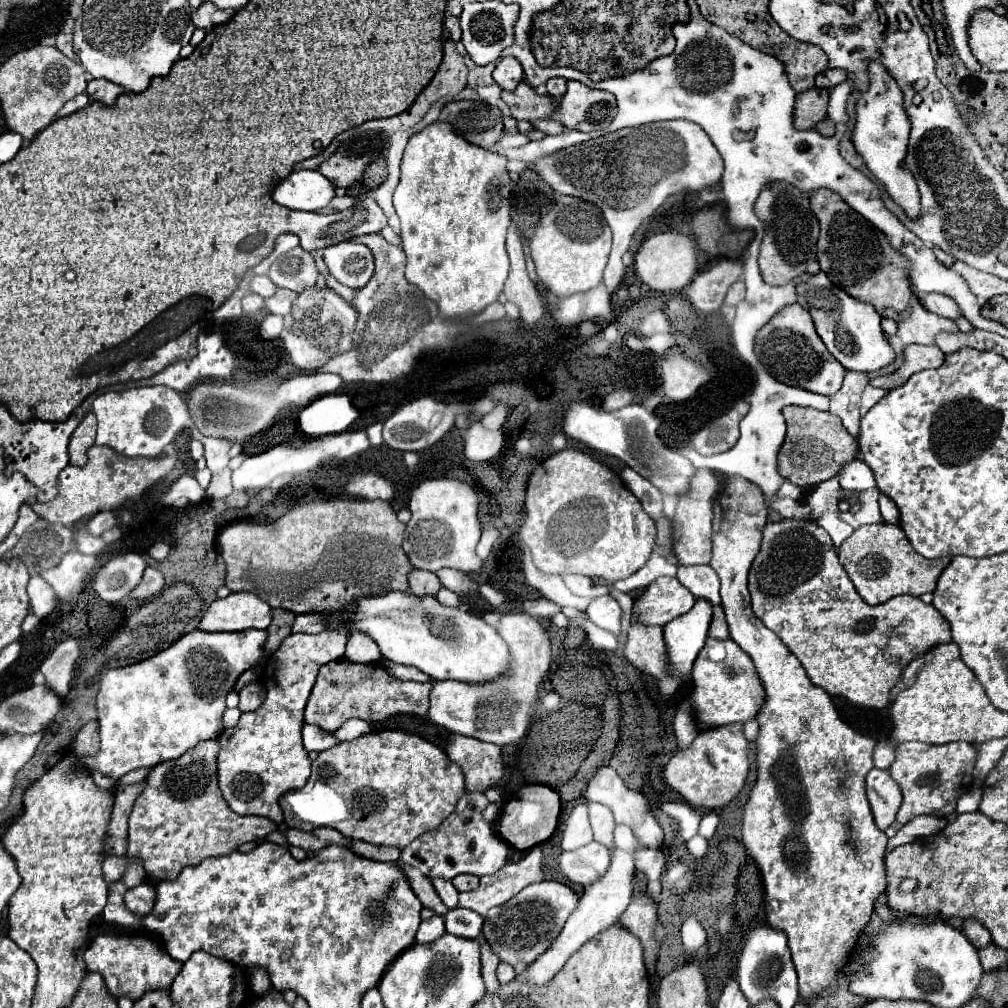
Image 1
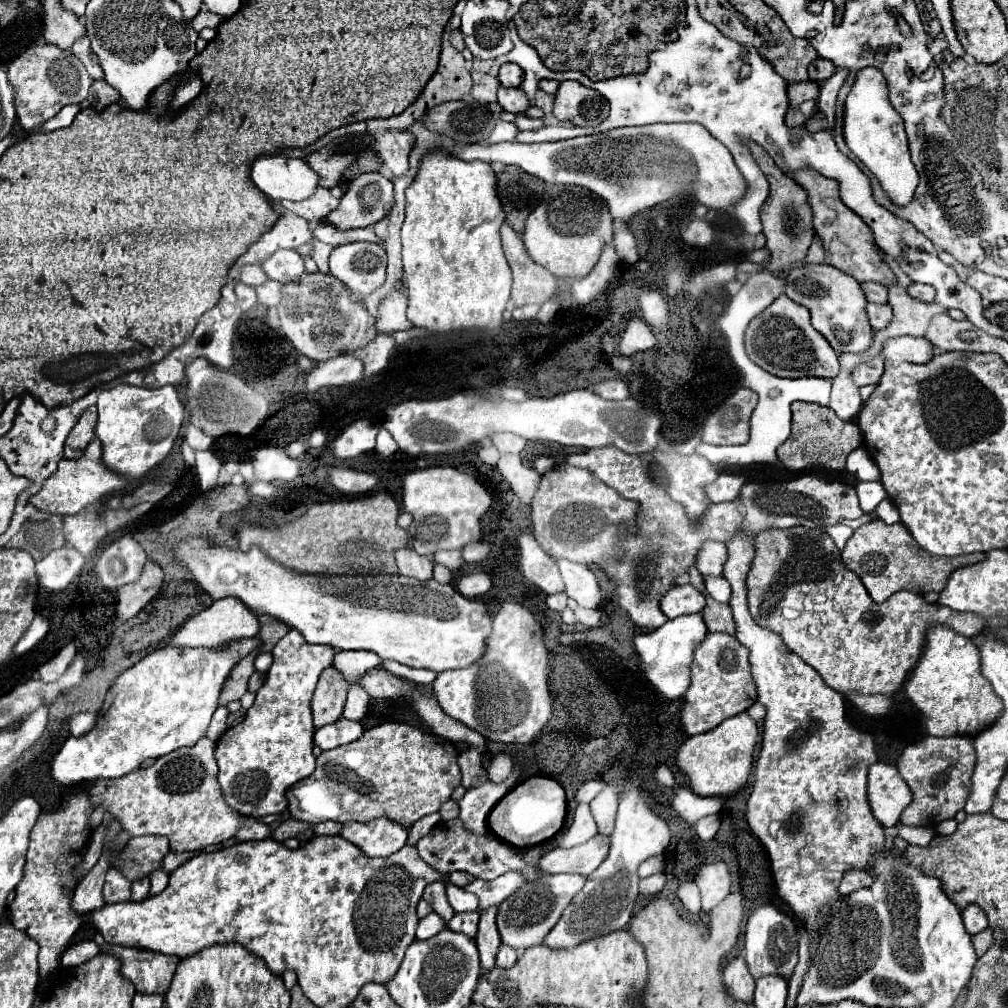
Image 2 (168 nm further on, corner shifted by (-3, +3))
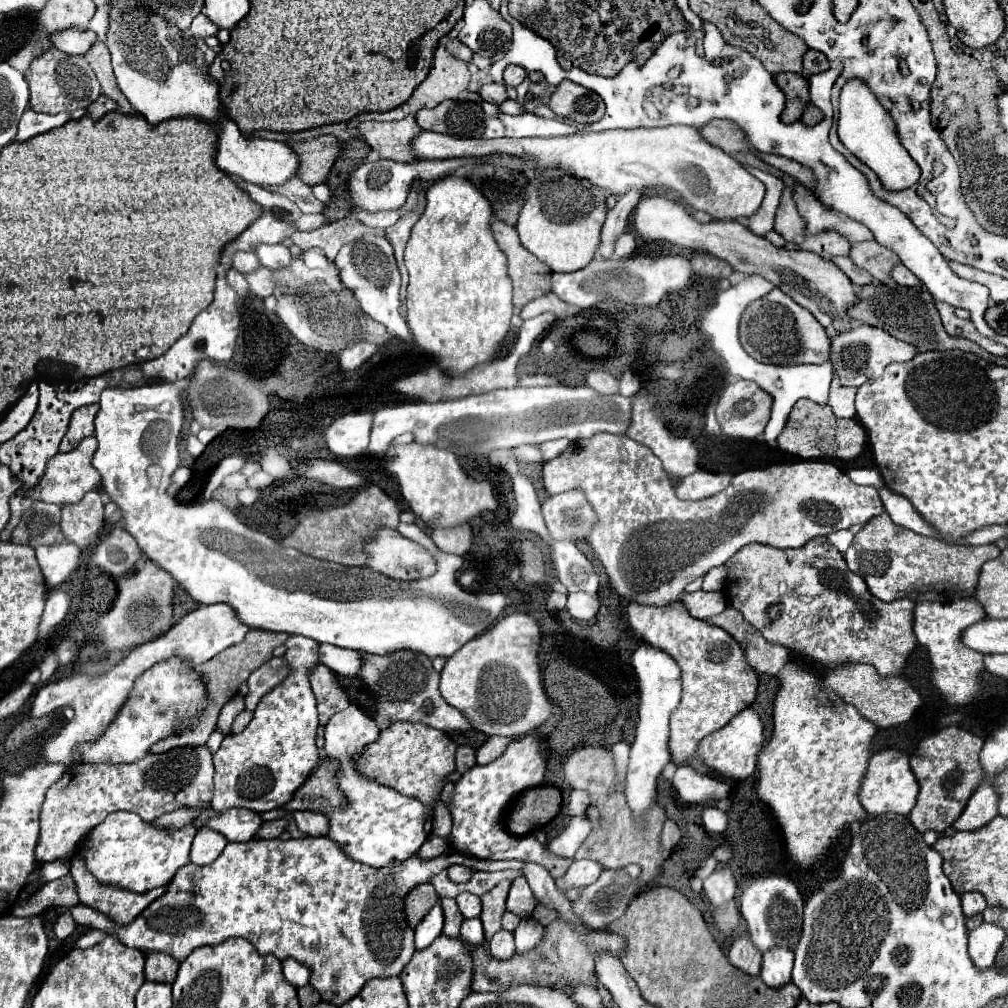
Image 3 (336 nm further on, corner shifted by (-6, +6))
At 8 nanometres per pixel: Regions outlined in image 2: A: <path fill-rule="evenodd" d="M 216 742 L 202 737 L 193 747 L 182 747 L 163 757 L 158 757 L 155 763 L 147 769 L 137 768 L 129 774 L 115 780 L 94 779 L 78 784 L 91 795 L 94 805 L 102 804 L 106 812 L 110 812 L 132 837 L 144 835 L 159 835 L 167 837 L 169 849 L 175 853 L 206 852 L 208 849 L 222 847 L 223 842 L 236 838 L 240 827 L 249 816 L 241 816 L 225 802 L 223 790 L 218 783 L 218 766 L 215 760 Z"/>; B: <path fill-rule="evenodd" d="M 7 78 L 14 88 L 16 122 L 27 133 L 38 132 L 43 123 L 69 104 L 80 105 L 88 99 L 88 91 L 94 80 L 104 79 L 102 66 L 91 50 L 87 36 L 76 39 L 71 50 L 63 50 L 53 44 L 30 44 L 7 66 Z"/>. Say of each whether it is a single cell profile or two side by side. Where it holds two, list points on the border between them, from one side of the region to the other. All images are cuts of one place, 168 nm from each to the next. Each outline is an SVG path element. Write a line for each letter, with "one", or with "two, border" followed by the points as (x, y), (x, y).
A: one
B: two, border (69, 50), (82, 65), (94, 79)

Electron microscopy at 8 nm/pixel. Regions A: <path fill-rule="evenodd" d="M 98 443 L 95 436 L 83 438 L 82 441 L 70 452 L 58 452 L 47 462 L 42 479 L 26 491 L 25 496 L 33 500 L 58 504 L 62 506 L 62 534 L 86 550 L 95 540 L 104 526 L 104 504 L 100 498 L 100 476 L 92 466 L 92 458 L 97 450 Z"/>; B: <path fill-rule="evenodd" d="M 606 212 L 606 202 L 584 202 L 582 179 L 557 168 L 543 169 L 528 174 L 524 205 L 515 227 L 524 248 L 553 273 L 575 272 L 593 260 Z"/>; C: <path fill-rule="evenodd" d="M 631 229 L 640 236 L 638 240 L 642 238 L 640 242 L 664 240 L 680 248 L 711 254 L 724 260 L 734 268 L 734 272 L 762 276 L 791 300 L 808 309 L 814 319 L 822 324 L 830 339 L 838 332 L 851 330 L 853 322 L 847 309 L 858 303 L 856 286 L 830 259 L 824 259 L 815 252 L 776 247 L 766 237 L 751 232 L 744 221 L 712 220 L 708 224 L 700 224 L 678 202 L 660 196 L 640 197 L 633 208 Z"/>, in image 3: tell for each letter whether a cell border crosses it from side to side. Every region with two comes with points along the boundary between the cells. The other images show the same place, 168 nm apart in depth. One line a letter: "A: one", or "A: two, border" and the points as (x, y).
A: two, border (95, 490), (91, 489), (77, 502), (66, 503), (62, 506)
B: one
C: one

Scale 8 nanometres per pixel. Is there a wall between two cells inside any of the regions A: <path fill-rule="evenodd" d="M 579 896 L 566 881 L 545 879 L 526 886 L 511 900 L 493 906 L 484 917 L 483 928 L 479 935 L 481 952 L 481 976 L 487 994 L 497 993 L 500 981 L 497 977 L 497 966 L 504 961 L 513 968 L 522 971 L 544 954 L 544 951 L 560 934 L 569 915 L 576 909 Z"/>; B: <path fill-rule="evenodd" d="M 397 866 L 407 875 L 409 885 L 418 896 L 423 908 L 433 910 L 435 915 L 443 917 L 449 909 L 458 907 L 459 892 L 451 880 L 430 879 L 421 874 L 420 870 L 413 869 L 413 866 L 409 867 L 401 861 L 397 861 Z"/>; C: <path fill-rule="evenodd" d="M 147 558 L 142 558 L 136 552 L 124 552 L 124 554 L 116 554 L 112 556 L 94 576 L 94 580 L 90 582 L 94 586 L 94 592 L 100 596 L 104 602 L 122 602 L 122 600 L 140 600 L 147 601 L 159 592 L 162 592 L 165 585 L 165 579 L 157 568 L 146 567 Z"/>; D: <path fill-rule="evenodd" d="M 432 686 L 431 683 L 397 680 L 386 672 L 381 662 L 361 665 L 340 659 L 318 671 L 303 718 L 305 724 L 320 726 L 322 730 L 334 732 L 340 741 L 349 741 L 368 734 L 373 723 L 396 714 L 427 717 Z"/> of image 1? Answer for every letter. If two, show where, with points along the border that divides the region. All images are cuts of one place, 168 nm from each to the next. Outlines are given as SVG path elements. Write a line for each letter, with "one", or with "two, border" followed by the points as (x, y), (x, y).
A: two, border (481, 935), (491, 948), (500, 961)
B: two, border (431, 879), (431, 884), (437, 895), (448, 909)
C: two, border (147, 567), (137, 584), (127, 594), (127, 598)
D: two, border (371, 724), (360, 717), (354, 716), (347, 719), (334, 732)

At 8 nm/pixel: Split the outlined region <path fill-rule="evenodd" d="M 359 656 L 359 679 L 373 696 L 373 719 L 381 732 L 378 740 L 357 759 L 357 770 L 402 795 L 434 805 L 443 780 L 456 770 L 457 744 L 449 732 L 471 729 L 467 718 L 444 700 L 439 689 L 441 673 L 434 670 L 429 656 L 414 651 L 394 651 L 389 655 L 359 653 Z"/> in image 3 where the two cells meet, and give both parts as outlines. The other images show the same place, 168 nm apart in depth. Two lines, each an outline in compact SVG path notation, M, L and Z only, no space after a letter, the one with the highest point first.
M394 651L389 655L359 653L359 656L359 679L375 701L373 719L378 728L389 728L392 723L413 722L426 724L446 733L471 729L462 712L444 700L439 689L441 673L434 670L429 656L414 651Z
M392 723L389 728L381 729L378 740L365 748L362 757L357 759L357 770L402 795L434 805L443 788L443 780L456 770L456 750L457 744L443 730L421 723Z

